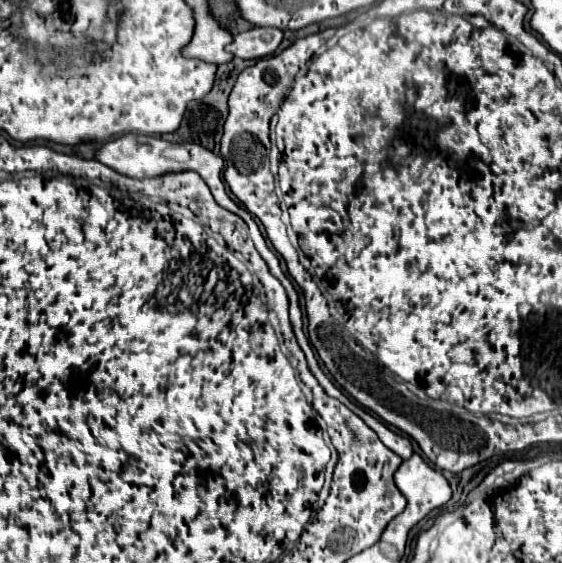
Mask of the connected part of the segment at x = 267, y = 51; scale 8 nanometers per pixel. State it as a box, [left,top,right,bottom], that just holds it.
[227,27,283,59]

